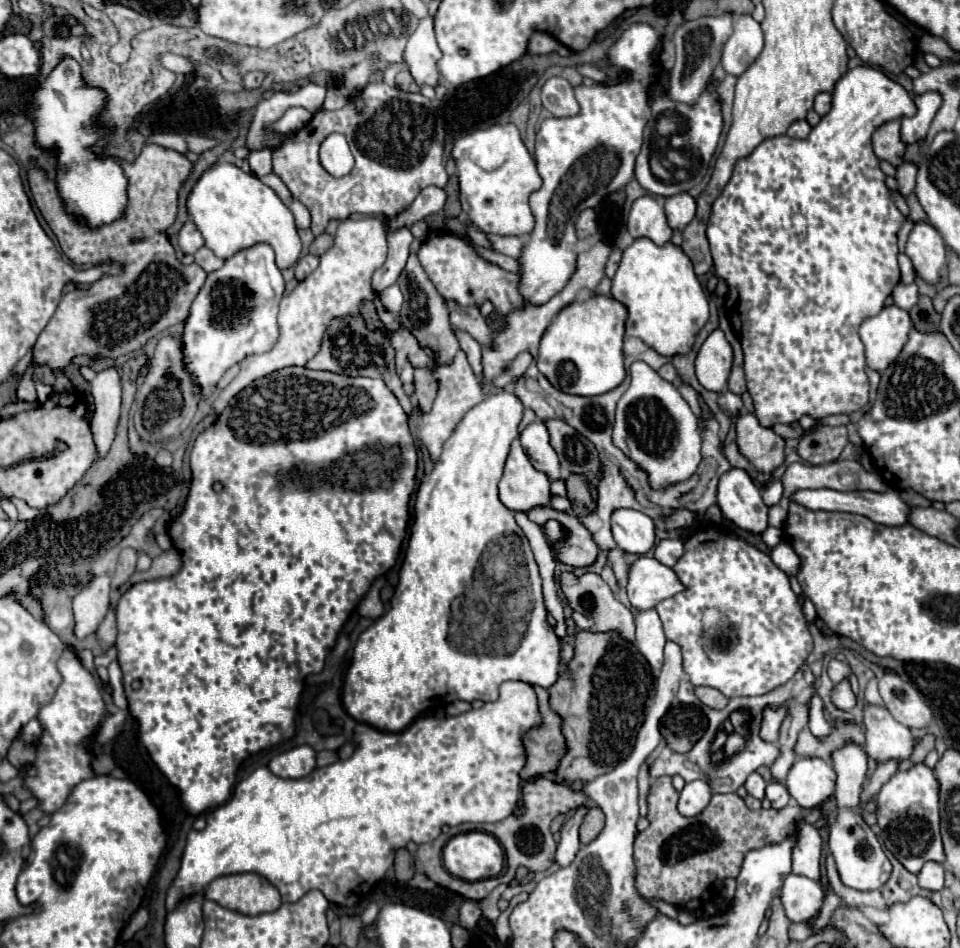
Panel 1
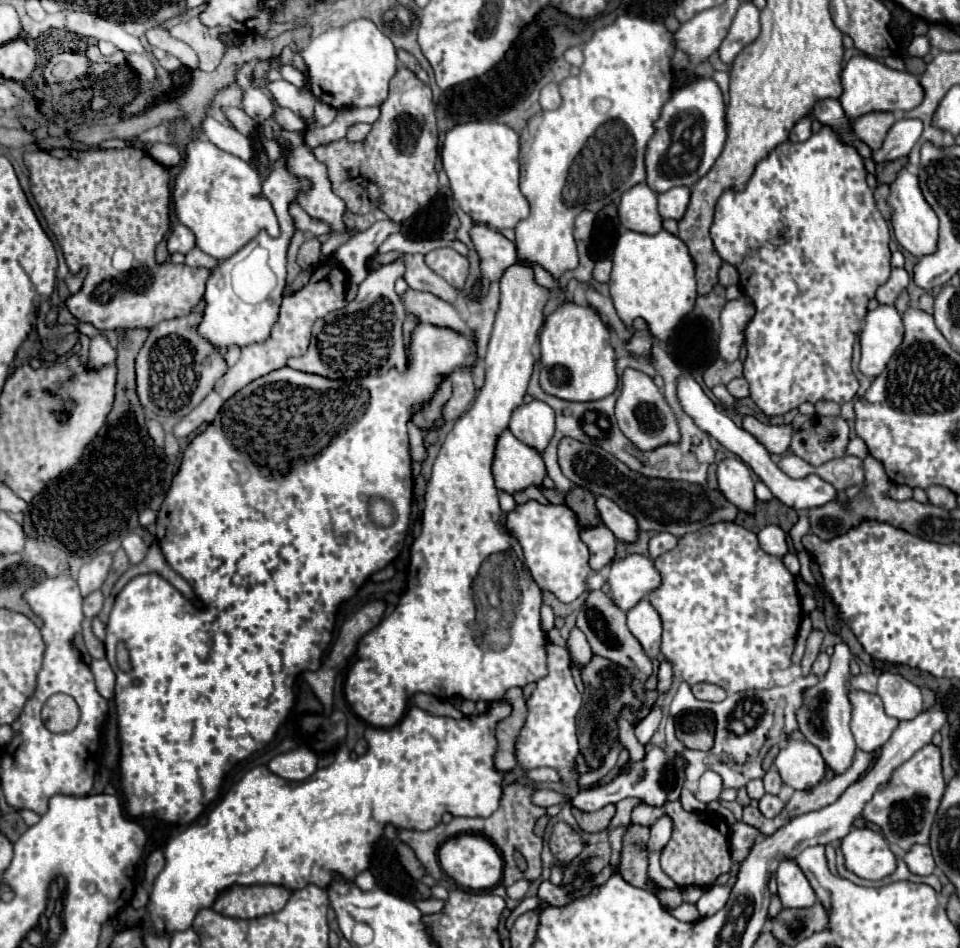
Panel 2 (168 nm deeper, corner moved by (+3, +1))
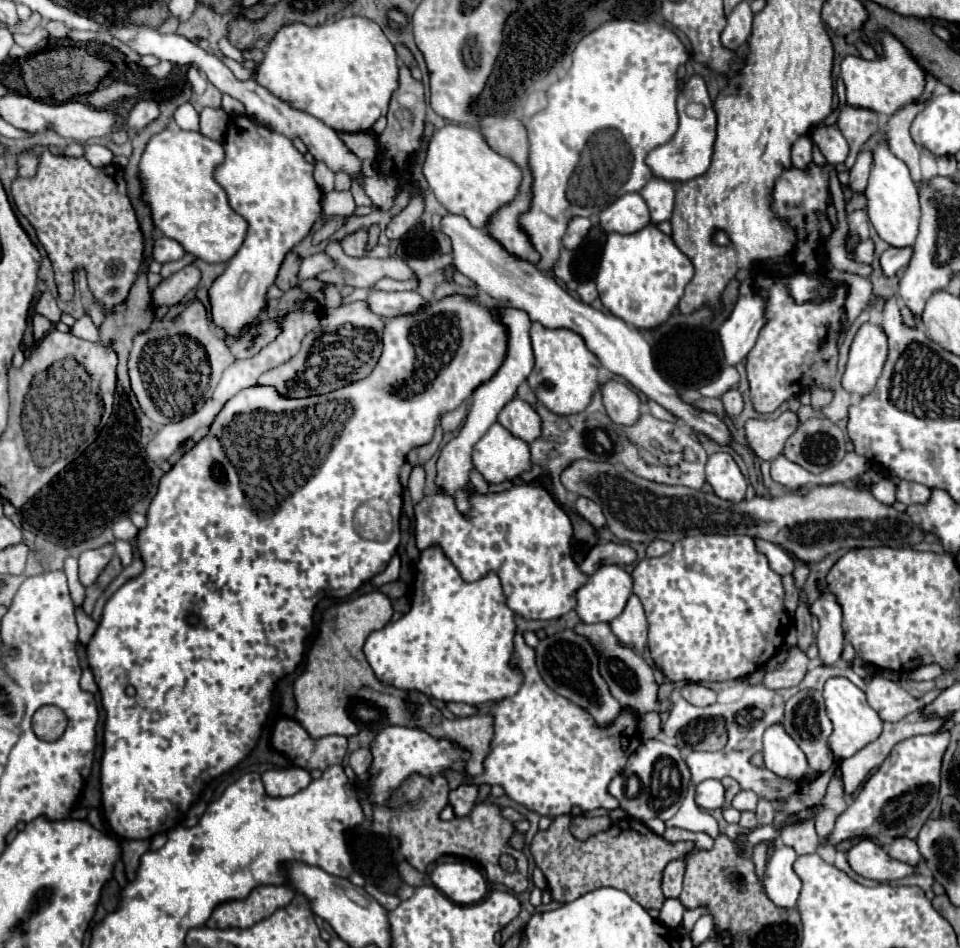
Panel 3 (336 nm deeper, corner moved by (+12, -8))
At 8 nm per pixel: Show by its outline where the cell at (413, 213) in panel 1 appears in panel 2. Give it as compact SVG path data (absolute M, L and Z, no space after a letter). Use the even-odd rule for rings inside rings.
M391 220L375 222L369 230L359 232L349 242L335 250L335 260L339 268L345 272L349 282L361 284L367 278L367 262L373 256L373 250L393 232L399 232L401 224L393 224Z

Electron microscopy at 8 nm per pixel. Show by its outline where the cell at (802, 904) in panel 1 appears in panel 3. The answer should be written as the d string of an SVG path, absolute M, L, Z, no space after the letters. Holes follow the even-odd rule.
M780 845L766 863L766 873L764 873L766 895L774 905L780 905L784 909L796 907L800 895L800 879L792 869L796 857L798 855L794 853L792 847Z

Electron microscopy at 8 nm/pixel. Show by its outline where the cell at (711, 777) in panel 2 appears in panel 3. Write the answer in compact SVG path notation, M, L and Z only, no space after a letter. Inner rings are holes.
M706 779L696 787L696 805L702 809L716 809L724 803L724 787L716 779Z

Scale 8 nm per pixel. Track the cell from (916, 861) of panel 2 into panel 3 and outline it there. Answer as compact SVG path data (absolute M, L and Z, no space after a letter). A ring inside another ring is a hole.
M906 837L896 839L896 841L888 847L888 855L890 855L892 859L904 861L904 863L908 863L908 865L912 865L912 867L916 867L916 865L920 863L920 859L922 859L922 855L920 855L920 851L918 851L918 847L916 847L916 841L906 839Z

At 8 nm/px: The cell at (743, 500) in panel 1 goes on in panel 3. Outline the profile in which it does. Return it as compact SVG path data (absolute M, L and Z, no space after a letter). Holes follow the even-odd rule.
M714 453L706 463L706 481L712 485L714 493L726 501L744 501L748 481L738 469L736 461L728 453Z

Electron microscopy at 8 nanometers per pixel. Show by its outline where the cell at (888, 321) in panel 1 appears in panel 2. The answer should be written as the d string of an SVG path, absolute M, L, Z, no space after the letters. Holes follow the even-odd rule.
M877 306L865 318L861 332L861 362L859 370L875 378L879 376L889 358L895 354L903 340L903 322L895 306Z

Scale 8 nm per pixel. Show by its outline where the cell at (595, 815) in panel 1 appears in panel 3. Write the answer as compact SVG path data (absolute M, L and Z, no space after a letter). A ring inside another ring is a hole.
M580 815L580 817L572 819L570 829L572 829L572 835L576 839L586 841L588 837L592 837L596 833L602 833L604 829L610 829L610 825L612 825L610 817L582 817Z

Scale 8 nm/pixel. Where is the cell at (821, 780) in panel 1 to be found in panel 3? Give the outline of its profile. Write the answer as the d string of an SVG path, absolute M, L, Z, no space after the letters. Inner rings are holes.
M774 725L764 733L764 763L766 769L788 781L802 781L808 773L804 751L782 725Z

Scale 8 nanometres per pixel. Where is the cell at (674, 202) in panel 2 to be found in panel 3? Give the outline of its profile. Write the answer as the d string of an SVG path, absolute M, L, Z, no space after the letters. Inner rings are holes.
M650 179L644 189L640 191L640 195L644 197L648 209L650 209L650 217L652 223L662 223L668 221L672 217L672 209L674 209L674 185L662 179Z

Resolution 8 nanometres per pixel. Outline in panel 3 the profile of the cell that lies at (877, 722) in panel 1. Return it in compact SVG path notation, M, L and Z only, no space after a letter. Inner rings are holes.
M832 677L826 681L824 685L824 701L826 701L826 711L828 717L832 719L834 731L830 735L830 749L836 757L844 759L844 757L852 757L856 755L864 745L876 741L876 737L880 737L882 733L882 721L878 717L878 713L868 705L866 695L848 679L842 677Z

